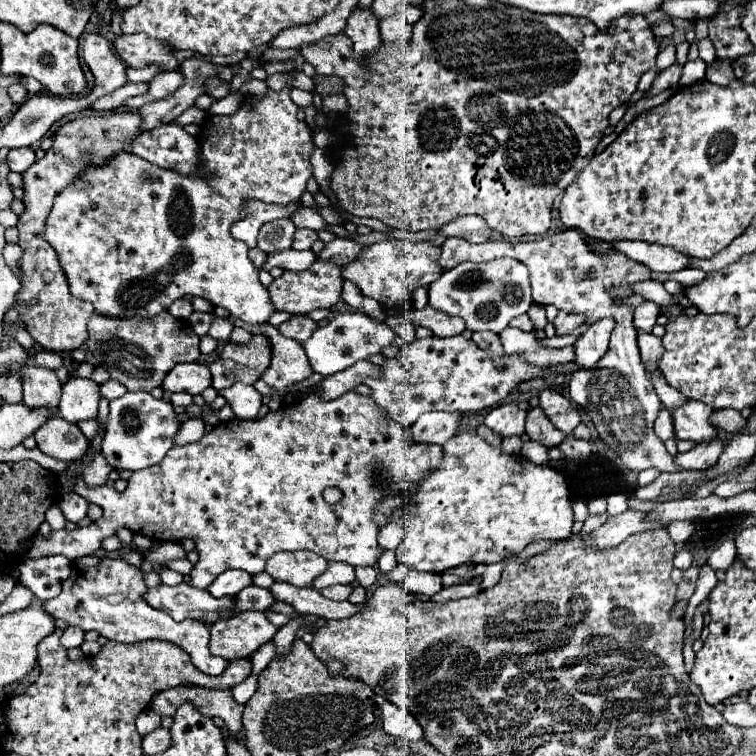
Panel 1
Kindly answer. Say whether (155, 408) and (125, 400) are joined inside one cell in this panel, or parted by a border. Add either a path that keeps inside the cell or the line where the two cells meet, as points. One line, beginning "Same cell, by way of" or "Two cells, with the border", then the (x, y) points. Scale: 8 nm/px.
Same cell, by way of (145, 408)

